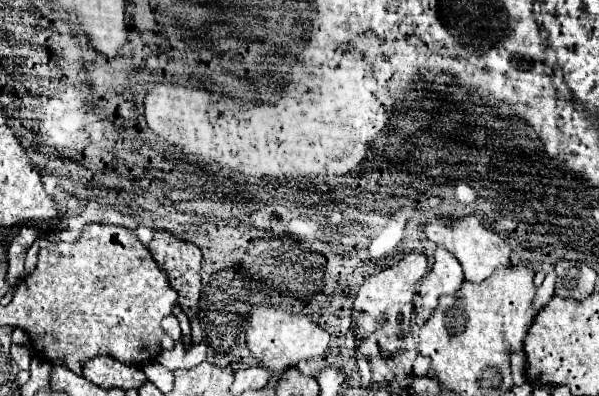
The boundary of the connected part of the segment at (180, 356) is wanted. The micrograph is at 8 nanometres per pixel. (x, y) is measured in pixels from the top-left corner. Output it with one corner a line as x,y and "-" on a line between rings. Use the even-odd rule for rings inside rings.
179,339
173,349
161,351
161,353
157,355
157,361
159,361
161,365
165,365
169,371
175,371
175,369
193,369
193,367
197,367
201,361
205,361
205,353
207,353
205,341
201,341
201,343
191,343
189,347
185,347
183,341

